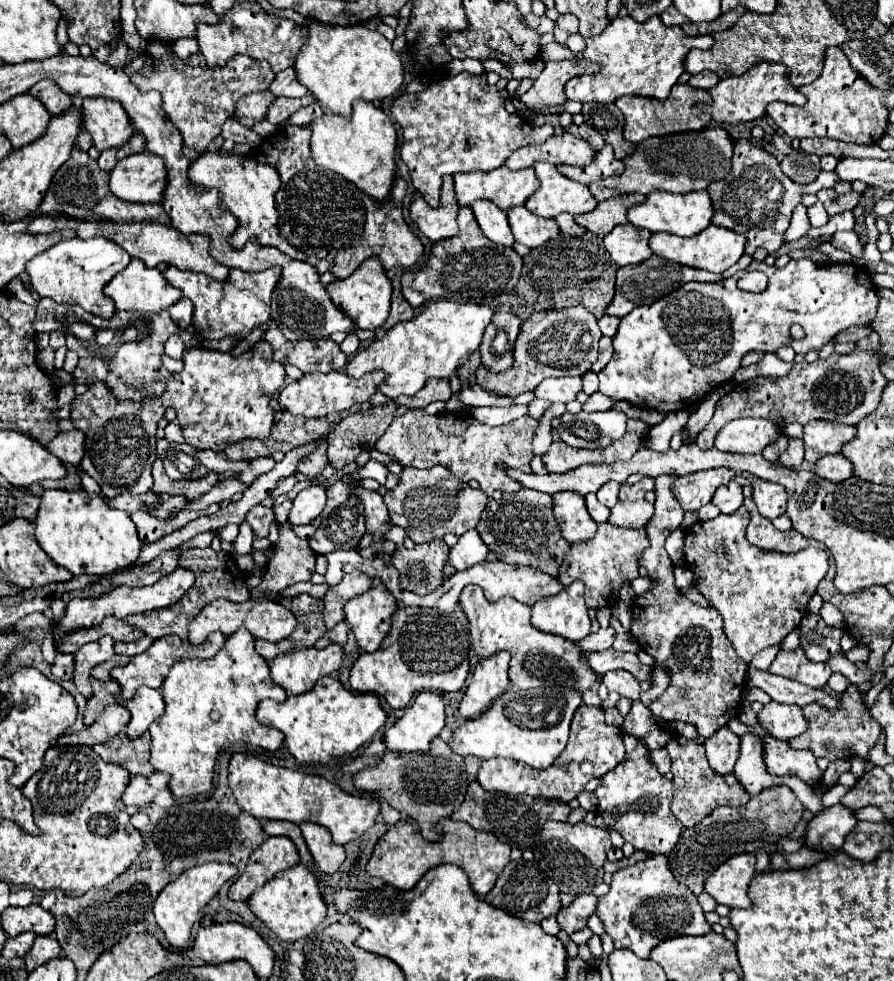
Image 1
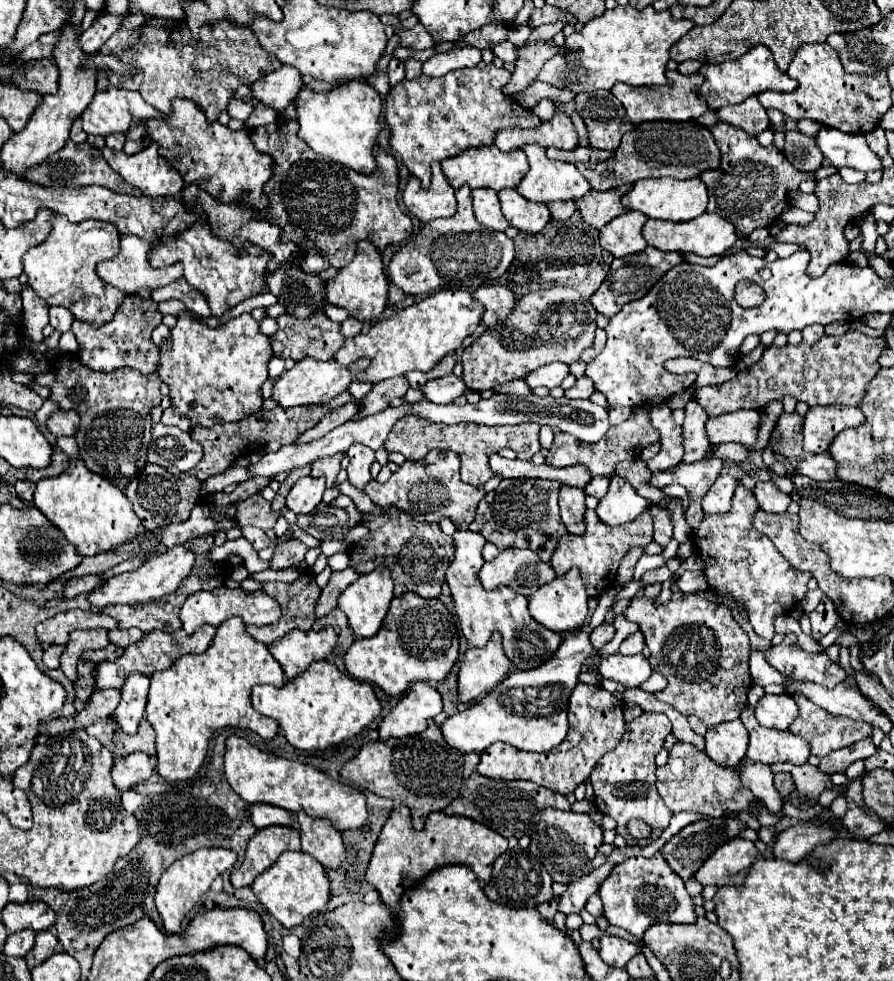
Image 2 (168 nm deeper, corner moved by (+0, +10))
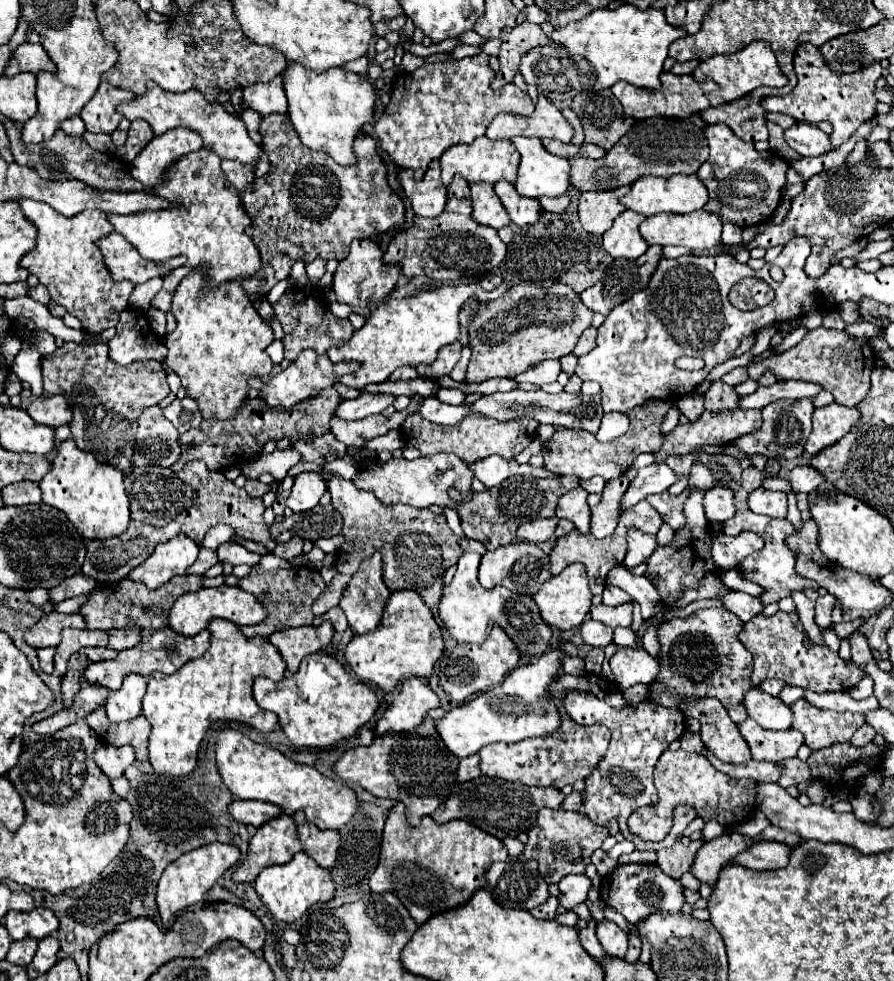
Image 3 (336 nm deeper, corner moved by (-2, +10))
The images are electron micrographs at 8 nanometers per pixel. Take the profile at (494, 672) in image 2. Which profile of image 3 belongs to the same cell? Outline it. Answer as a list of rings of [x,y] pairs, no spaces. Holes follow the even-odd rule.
[[[494,626],[488,640],[482,644],[456,644],[452,650],[444,650],[440,660],[436,662],[434,672],[438,674],[442,690],[454,702],[462,704],[464,700],[476,696],[478,692],[486,692],[488,688],[494,688],[500,682],[504,682],[510,670],[518,666],[518,660],[520,660],[520,652],[516,652],[508,634],[500,626]]]

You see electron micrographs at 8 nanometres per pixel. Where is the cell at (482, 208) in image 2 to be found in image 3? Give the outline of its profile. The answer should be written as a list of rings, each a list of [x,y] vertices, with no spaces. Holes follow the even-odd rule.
[[[490,182],[470,184],[470,198],[472,198],[472,220],[476,220],[478,224],[496,230],[510,224],[508,212],[502,208],[502,202],[496,196],[494,186]]]

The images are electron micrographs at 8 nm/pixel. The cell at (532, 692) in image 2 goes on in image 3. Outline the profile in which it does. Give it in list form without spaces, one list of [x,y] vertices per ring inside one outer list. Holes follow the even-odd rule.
[[[562,650],[542,654],[532,664],[514,668],[500,686],[482,692],[474,700],[452,708],[436,720],[436,730],[448,750],[458,758],[466,758],[492,742],[520,742],[524,738],[548,736],[560,728],[558,708],[552,704],[548,694],[548,686],[562,668],[560,660]]]

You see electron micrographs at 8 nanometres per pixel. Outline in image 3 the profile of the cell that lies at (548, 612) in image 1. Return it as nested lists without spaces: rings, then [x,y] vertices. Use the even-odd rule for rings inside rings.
[[[570,564],[558,576],[552,576],[550,580],[546,580],[542,584],[542,588],[534,594],[534,602],[538,604],[540,616],[546,624],[556,626],[558,630],[570,630],[574,626],[580,626],[586,620],[590,606],[592,606],[592,592],[588,588],[584,566],[582,564]]]

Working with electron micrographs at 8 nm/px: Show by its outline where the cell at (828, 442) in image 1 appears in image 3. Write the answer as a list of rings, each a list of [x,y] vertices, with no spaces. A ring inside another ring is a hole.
[[[836,402],[824,408],[816,408],[812,416],[814,430],[808,438],[806,452],[818,454],[820,450],[836,444],[852,428],[852,424],[858,422],[858,418],[860,418],[860,412],[856,408],[848,408]]]

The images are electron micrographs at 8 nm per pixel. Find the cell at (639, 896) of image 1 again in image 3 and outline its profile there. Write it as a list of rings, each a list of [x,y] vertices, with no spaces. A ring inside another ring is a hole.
[[[624,864],[618,866],[614,872],[604,876],[600,886],[600,898],[606,906],[616,908],[630,924],[638,924],[642,918],[650,916],[652,912],[666,910],[666,912],[680,912],[684,904],[682,886],[678,880],[672,880],[656,864]]]

